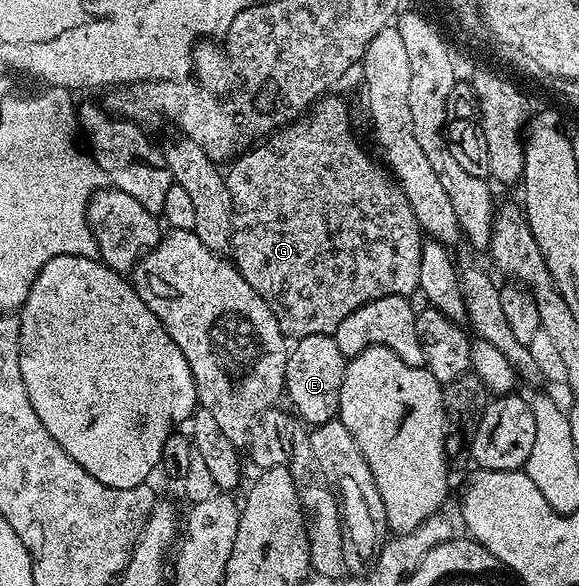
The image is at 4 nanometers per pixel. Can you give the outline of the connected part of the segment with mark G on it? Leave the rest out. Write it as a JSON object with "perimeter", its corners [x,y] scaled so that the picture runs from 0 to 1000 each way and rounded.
{"perimeter":[[[563,160],[546,172],[518,201],[504,206],[497,215],[475,225],[459,242],[446,244],[416,261],[394,282],[389,311],[397,324],[402,346],[402,398],[397,403],[394,428],[402,430],[399,449],[413,469],[425,478],[468,522],[475,543],[482,549],[485,565],[499,577],[518,577],[537,570],[570,572],[620,522],[627,522],[637,512],[653,512],[663,505],[712,507],[712,498],[724,493],[725,433],[731,415],[731,394],[727,382],[717,372],[717,358],[703,345],[684,305],[675,304],[656,278],[644,280],[644,273],[623,254],[613,227],[603,220],[603,184],[577,160]]]}

